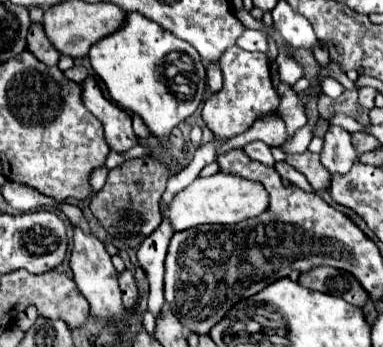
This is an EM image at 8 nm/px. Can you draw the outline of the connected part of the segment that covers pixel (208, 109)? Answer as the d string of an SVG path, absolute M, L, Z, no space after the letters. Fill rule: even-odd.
M238 45L228 47L224 51L224 57L220 57L220 67L224 75L224 85L218 93L212 93L204 107L202 107L202 119L204 125L220 139L224 137L234 137L252 127L254 121L266 117L266 115L276 115L278 105L280 105L280 95L272 87L270 79L270 67L268 67L268 57L260 51L244 51Z

